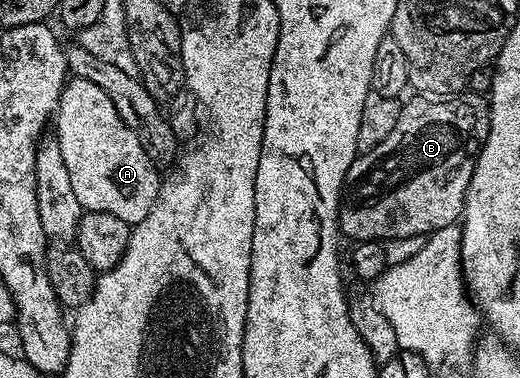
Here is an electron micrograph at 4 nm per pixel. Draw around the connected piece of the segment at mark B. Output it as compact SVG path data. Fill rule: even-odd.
M416 96L413 102L408 102L399 107L396 115L396 123L390 136L378 144L370 152L359 155L350 164L348 175L344 177L344 188L340 191L340 208L338 211L338 230L341 235L352 238L353 243L374 242L377 240L387 240L396 237L408 237L415 234L429 235L436 230L441 230L447 226L455 226L461 221L464 213L464 197L468 191L468 185L472 179L472 173L476 167L476 158L480 154L480 147L484 145L488 135L488 103L480 96L452 96L447 100L429 100L424 96Z

